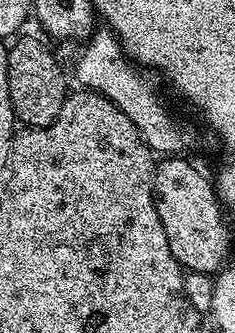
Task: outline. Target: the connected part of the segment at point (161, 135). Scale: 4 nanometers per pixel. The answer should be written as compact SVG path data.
M100 27L83 42L80 54L76 57L77 86L93 93L101 93L106 99L113 101L138 127L142 139L156 155L184 155L196 145L196 129L188 121L183 121L168 106L164 93L160 90L161 82L157 74L147 67L136 64L132 58L124 54L120 40L107 27Z

